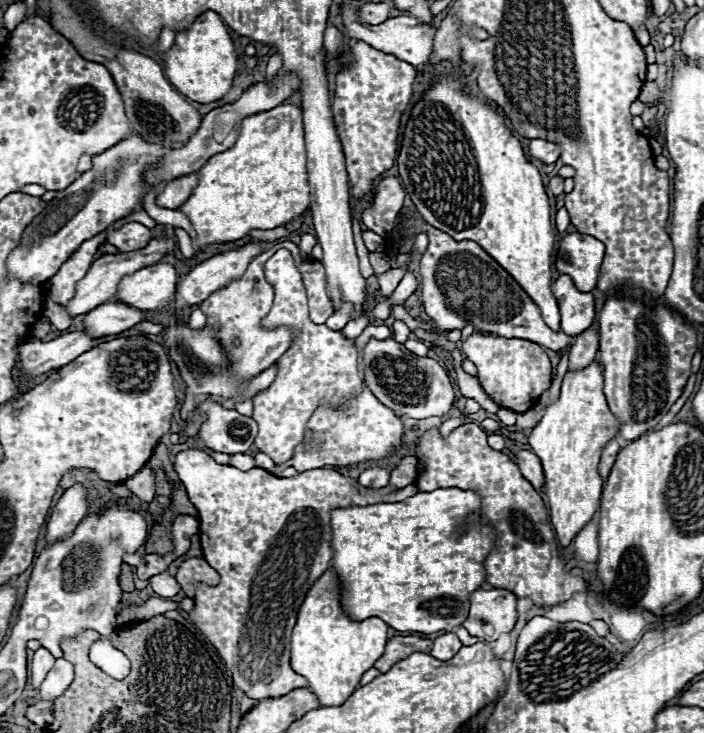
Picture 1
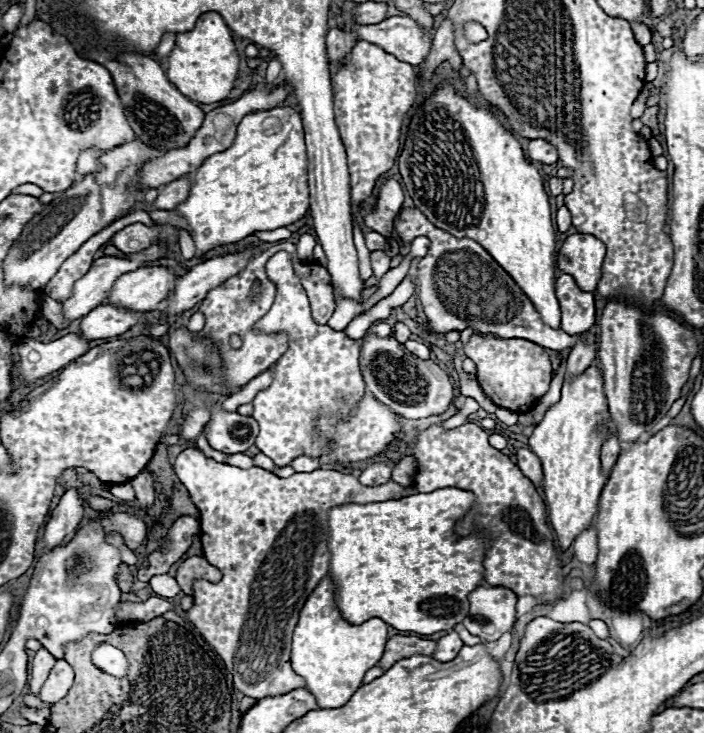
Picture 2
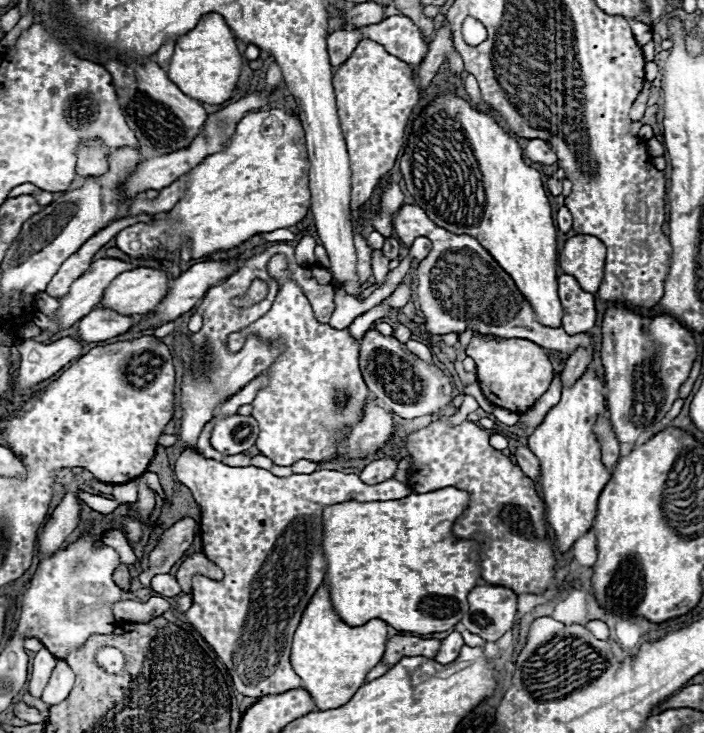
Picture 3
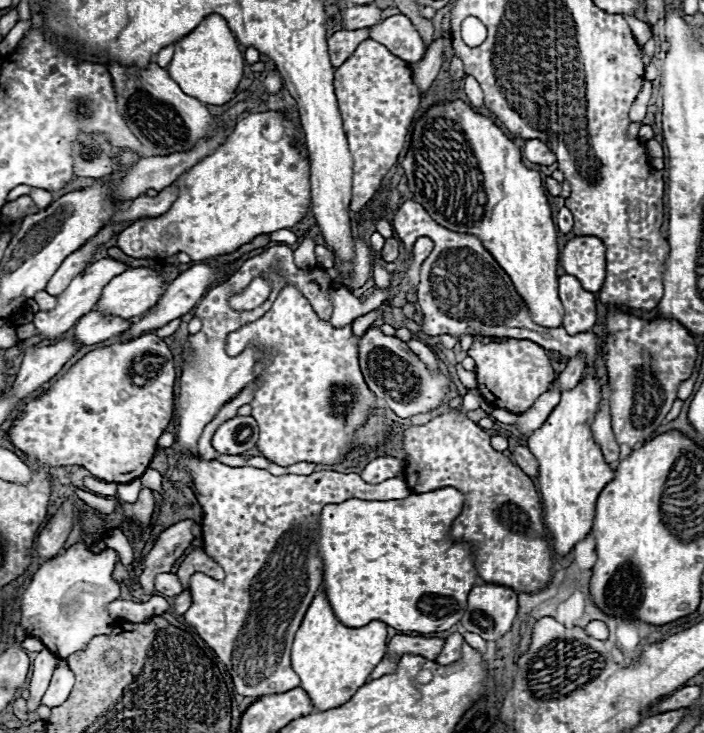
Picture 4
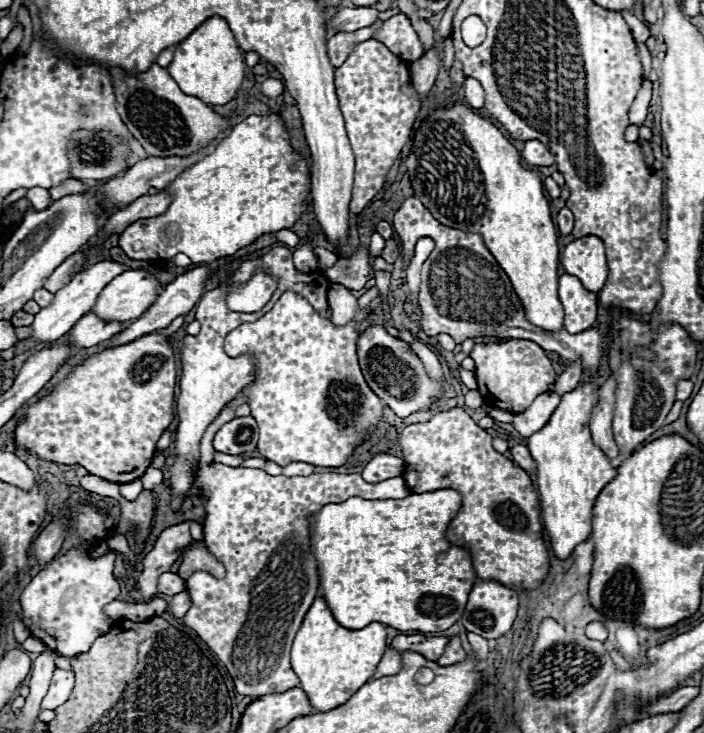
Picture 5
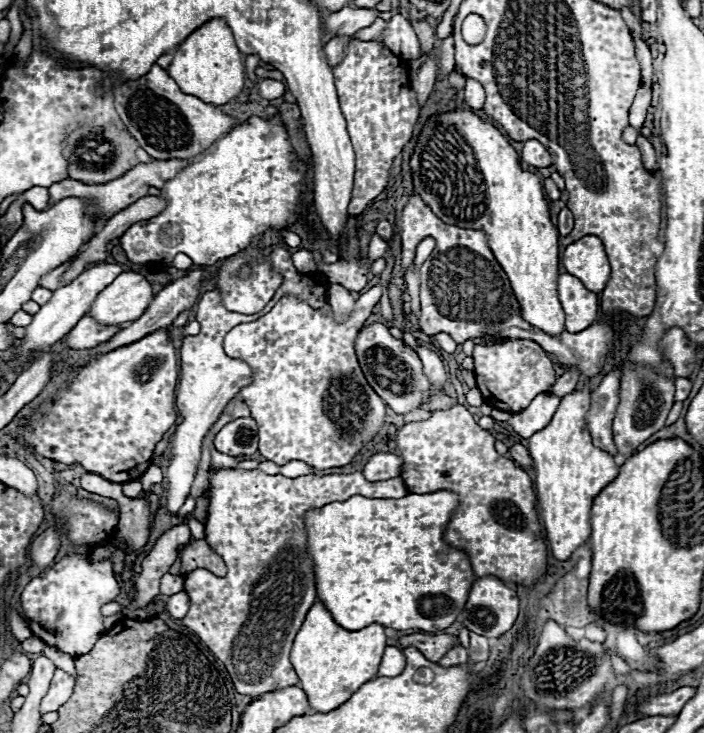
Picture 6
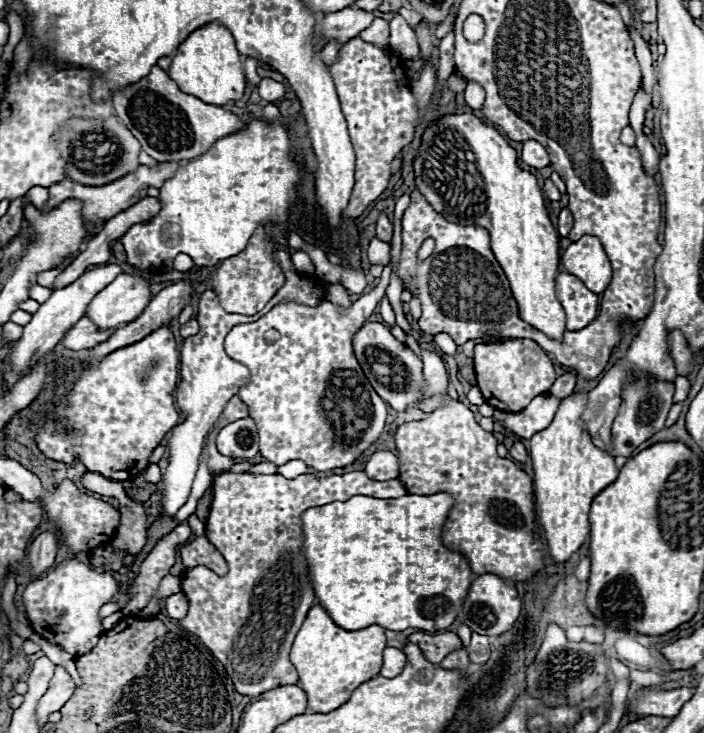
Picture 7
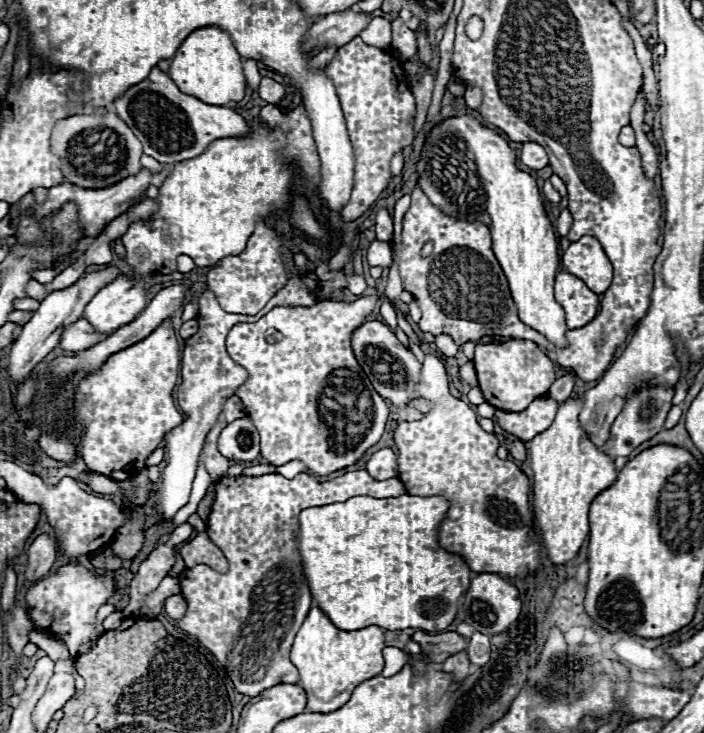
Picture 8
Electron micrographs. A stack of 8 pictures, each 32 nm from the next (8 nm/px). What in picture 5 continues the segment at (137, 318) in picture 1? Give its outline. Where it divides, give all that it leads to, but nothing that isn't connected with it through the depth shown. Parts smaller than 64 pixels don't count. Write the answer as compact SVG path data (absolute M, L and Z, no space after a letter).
M86 314L70 330L72 338L68 338L68 344L74 346L74 348L90 348L90 346L96 346L96 344L112 338L122 328L124 328L122 322L106 324L106 322L98 320L94 314Z

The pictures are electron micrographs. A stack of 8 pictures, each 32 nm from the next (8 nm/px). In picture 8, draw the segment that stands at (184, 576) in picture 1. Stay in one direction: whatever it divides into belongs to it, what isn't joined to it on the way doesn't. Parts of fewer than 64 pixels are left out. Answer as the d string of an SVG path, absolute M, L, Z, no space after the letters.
M206 532L196 534L188 544L184 544L180 548L180 556L186 562L186 568L192 568L194 564L208 564L218 572L226 572L228 568L228 560L222 550L208 538Z

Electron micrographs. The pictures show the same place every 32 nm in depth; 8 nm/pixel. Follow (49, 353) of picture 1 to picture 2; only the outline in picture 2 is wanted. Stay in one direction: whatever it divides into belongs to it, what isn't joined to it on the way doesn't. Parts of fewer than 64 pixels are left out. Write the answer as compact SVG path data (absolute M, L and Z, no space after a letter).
M68 334L46 344L34 338L22 340L22 344L18 344L22 386L34 384L36 380L46 378L52 372L64 368L66 364L82 356L92 344L98 344L98 342L88 342L80 334Z

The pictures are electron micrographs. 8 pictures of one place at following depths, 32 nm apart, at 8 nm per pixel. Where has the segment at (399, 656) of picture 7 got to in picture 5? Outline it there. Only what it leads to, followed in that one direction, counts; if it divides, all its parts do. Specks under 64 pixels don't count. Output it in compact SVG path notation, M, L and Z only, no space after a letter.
M388 648L384 652L378 668L376 668L374 678L378 678L378 676L394 676L394 674L400 672L400 668L402 668L402 654L398 650L394 650L394 648Z

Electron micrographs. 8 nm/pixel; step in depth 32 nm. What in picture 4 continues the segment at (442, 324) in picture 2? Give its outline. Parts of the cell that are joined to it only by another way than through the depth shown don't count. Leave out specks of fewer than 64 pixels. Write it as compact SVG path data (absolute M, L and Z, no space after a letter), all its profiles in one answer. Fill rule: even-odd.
M406 200L394 214L394 232L400 236L408 254L412 254L414 242L420 236L434 240L434 250L428 260L424 260L420 270L418 304L424 314L422 330L428 336L450 334L460 342L462 336L496 336L496 338L518 338L532 340L544 350L560 352L562 358L570 360L578 354L586 356L586 366L594 366L602 344L594 332L580 332L570 336L564 328L548 330L530 320L530 312L524 300L518 296L512 280L502 272L498 262L482 246L480 238L474 234L454 232L442 228L416 200ZM474 320L474 322L472 322Z

